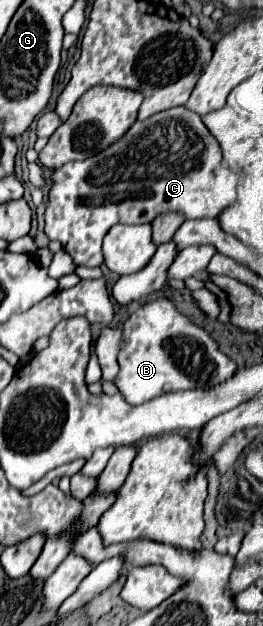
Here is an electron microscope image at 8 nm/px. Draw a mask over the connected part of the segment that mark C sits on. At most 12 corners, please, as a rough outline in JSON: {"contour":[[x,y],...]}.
{"contour":[[186,106],[52,170],[46,234],[100,266],[114,224],[216,218],[238,174]]}

